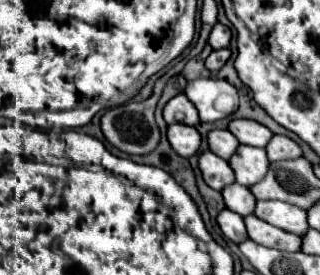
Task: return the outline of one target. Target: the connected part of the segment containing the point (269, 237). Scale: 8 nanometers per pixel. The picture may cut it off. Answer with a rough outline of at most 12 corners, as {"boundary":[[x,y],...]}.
{"boundary":[[245,217],[249,239],[263,247],[301,251],[299,235]]}

